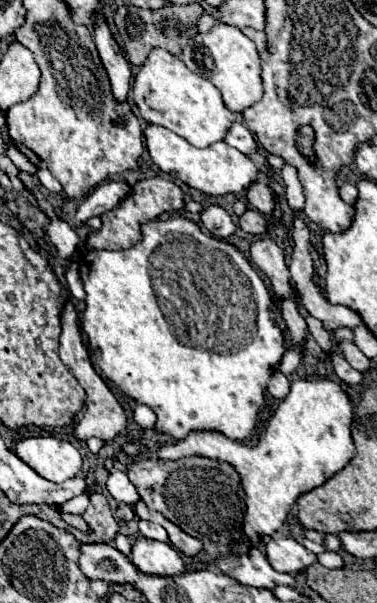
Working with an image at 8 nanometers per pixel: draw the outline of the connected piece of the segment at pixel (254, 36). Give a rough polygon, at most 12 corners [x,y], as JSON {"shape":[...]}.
{"shape":[[245,28],[243,34],[257,44],[257,50],[265,50],[267,36],[253,28]]}

